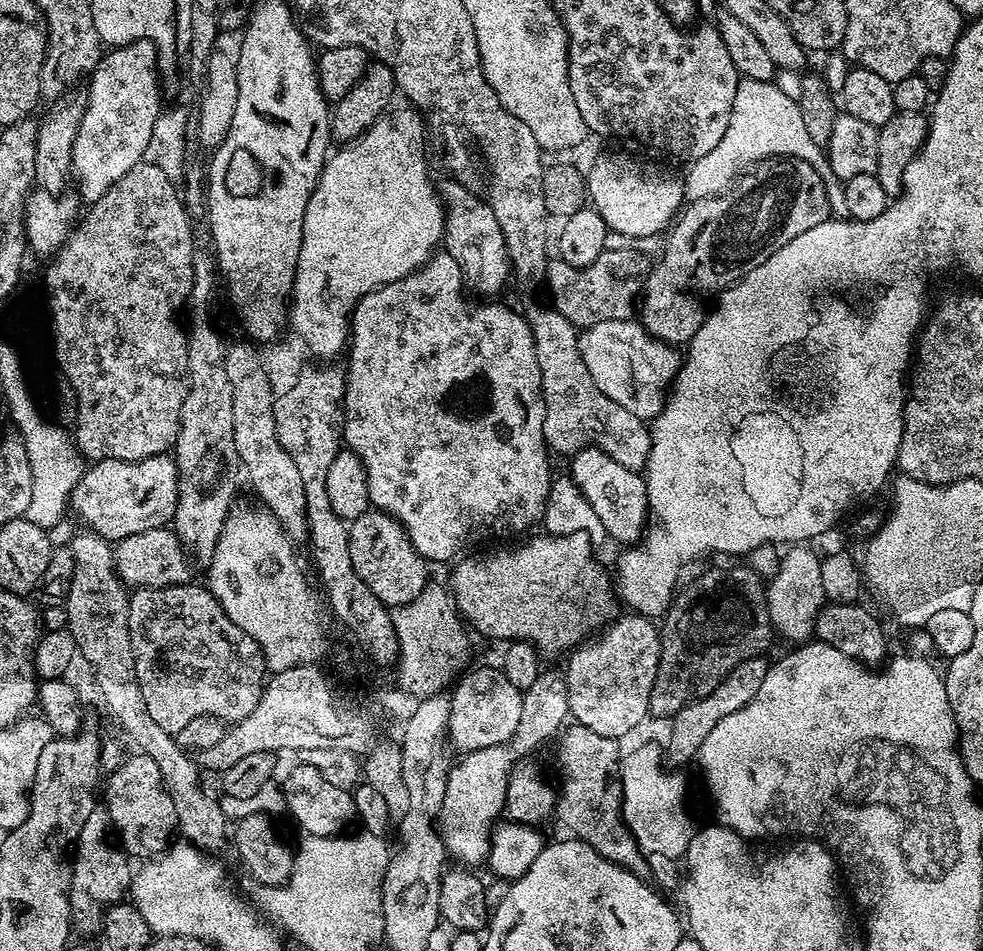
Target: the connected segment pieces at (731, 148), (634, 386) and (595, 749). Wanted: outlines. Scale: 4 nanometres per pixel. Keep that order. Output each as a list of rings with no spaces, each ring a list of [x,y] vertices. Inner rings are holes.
[[[748,77],[740,80],[731,107],[730,126],[726,126],[722,142],[718,142],[710,154],[691,161],[689,168],[692,169],[684,180],[684,190],[693,201],[725,191],[741,175],[740,168],[763,156],[813,162],[819,161],[819,156],[821,159],[821,145],[816,144],[806,131],[797,99],[775,84],[773,81]]]
[[[635,319],[607,320],[590,326],[580,337],[582,359],[591,365],[598,389],[645,422],[660,415],[670,385],[680,370],[682,356],[675,347],[644,328]]]
[[[575,722],[561,733],[561,738],[560,762],[565,782],[557,797],[555,821],[566,826],[575,839],[590,845],[607,861],[613,861],[640,879],[647,879],[650,874],[647,855],[624,821],[619,791],[610,788],[610,776],[619,771],[622,762],[621,741],[617,737],[596,734]]]

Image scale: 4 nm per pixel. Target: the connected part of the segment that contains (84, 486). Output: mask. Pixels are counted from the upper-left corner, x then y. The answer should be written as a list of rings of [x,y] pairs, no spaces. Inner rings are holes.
[[[98,460],[77,479],[76,489],[70,497],[71,511],[80,515],[80,520],[105,541],[119,542],[130,534],[142,534],[146,530],[165,527],[175,514],[176,497],[152,496],[152,460]]]

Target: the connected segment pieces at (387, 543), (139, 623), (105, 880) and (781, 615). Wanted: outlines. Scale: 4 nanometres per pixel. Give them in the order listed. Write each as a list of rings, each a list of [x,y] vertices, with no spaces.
[[[379,510],[363,512],[348,524],[350,538],[350,562],[366,586],[385,606],[399,606],[418,596],[430,582],[429,561],[414,550],[408,532],[393,516]]]
[[[189,582],[166,586],[165,588],[135,589],[128,597],[128,625],[130,626],[132,653],[136,655],[136,681],[140,684],[142,698],[146,702],[146,710],[150,710],[150,718],[154,718],[154,722],[158,722],[158,726],[162,726],[162,730],[174,734],[178,730],[183,730],[192,719],[200,718],[202,714],[217,716],[225,722],[235,722],[249,716],[254,710],[254,706],[258,706],[260,695],[262,695],[266,687],[264,651],[260,649],[258,642],[254,642],[254,638],[250,638],[250,634],[246,634],[241,628],[234,626],[234,622],[230,622],[226,610],[222,610],[222,606],[216,600],[216,595],[207,587],[199,588],[195,582]]]
[[[98,804],[92,808],[89,818],[86,818],[86,823],[82,826],[82,831],[72,847],[72,859],[70,862],[72,865],[72,878],[69,900],[71,902],[73,927],[75,931],[77,928],[82,934],[98,934],[103,927],[104,908],[100,906],[99,900],[88,890],[116,890],[118,893],[125,895],[131,883],[134,870],[133,867],[130,868],[127,853],[115,843],[112,845],[106,840],[110,834],[112,835],[112,831],[112,819],[110,818],[108,808],[105,805]]]
[[[792,546],[787,549],[780,570],[767,585],[768,613],[772,619],[772,627],[792,642],[808,642],[816,631],[816,619],[826,603],[822,590],[821,557],[815,556],[808,546]]]

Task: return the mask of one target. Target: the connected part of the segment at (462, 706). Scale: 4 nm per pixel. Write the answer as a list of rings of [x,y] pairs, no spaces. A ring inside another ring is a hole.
[[[479,667],[474,669],[473,672],[471,670],[465,671],[455,681],[450,692],[452,705],[450,706],[450,718],[448,719],[448,740],[451,747],[455,751],[457,748],[457,753],[460,754],[467,754],[474,750],[482,750],[486,746],[496,746],[499,743],[510,741],[521,717],[523,704],[521,689],[516,689],[515,682],[499,667]]]

